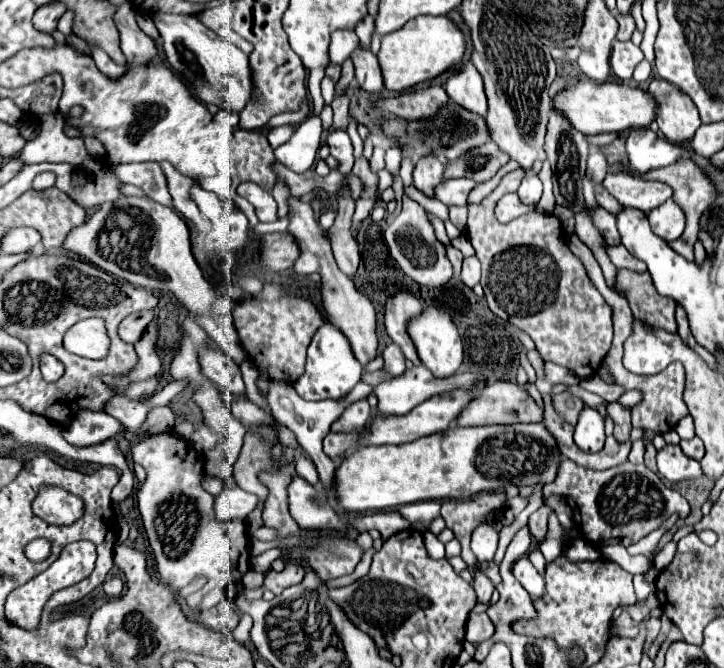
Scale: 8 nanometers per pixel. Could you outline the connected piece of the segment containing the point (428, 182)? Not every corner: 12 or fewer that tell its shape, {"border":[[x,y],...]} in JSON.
{"border":[[423,156],[413,170],[413,184],[427,196],[443,182],[445,164]]}

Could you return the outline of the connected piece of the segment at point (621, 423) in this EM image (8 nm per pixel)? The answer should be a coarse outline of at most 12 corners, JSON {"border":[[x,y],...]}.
{"border":[[617,402],[607,412],[615,420],[613,438],[629,442],[631,416]]}

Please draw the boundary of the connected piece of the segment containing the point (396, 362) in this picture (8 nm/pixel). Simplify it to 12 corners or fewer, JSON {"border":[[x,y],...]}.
{"border":[[397,344],[383,350],[385,368],[393,376],[405,372],[405,356]]}

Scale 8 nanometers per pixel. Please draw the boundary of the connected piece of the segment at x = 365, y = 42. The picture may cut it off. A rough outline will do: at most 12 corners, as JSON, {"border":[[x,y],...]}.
{"border":[[373,16],[361,20],[355,28],[363,48],[371,46],[375,32]]}

